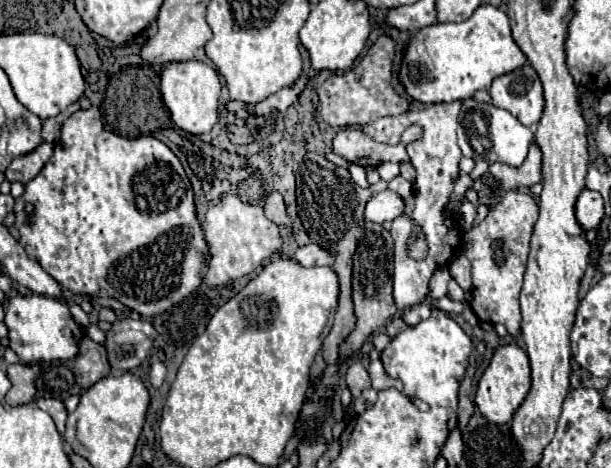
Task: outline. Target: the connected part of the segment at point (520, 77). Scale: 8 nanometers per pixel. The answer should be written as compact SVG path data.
M530 64L496 78L490 86L492 104L508 110L524 126L538 124L544 110L542 82Z

